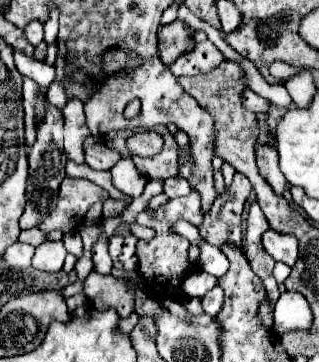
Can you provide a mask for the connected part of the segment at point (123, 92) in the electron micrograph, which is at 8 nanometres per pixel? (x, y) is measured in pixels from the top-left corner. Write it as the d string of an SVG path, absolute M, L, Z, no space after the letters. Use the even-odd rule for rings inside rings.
M158 58L148 60L138 72L126 72L122 76L114 76L110 84L102 84L102 88L84 104L86 112L86 124L94 138L102 138L108 130L118 128L146 128L152 130L156 124L174 124L178 130L186 132L190 138L190 156L178 158L180 176L190 182L190 186L200 194L202 198L202 214L208 214L212 208L212 202L216 200L218 192L214 188L212 180L212 156L214 156L214 120L212 116L198 106L198 102L182 90L176 76L170 72L168 66L164 66ZM140 100L140 114L132 120L124 118L124 108L132 102Z

